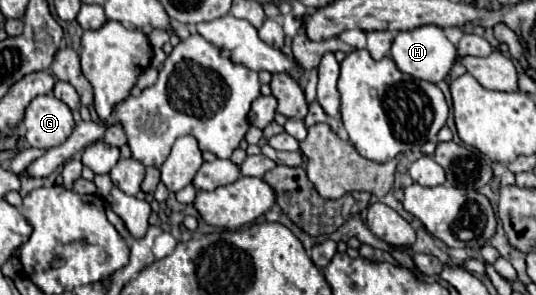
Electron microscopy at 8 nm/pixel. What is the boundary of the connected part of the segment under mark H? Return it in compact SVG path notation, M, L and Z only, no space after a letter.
M422 25L412 31L400 31L392 43L392 59L396 67L416 79L440 83L456 63L456 47L448 41L444 31L436 25Z

